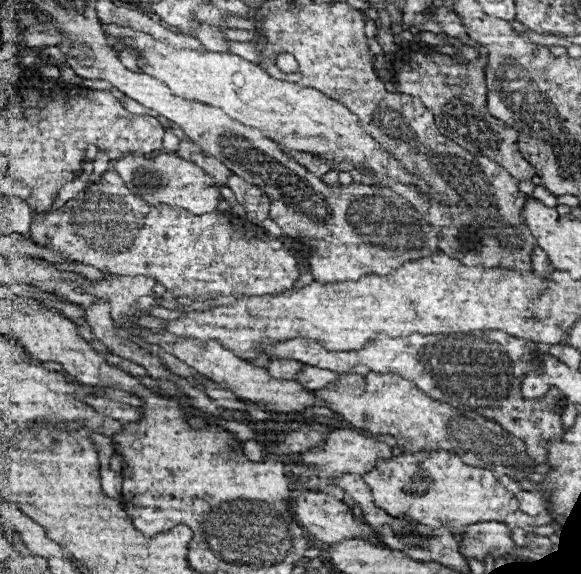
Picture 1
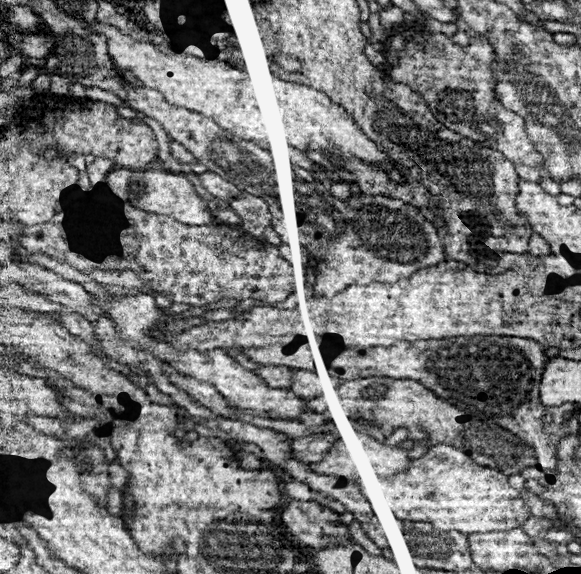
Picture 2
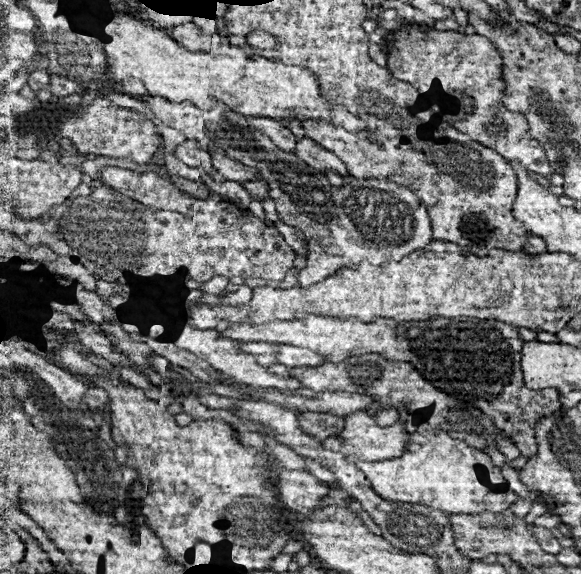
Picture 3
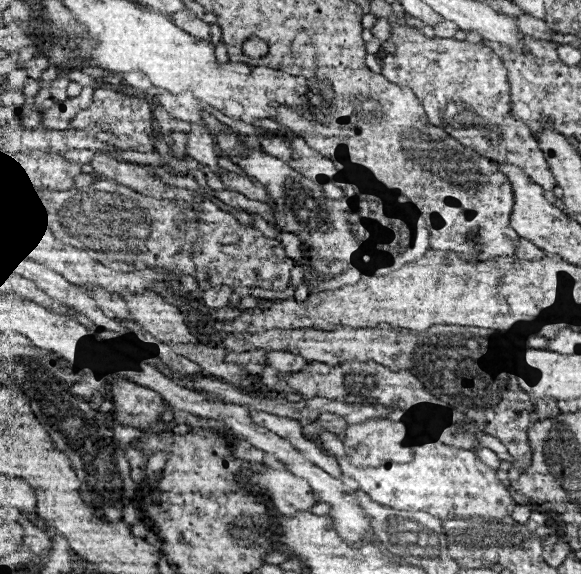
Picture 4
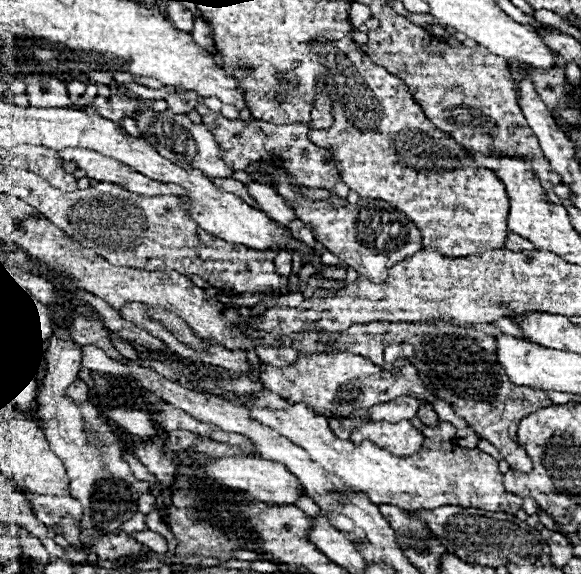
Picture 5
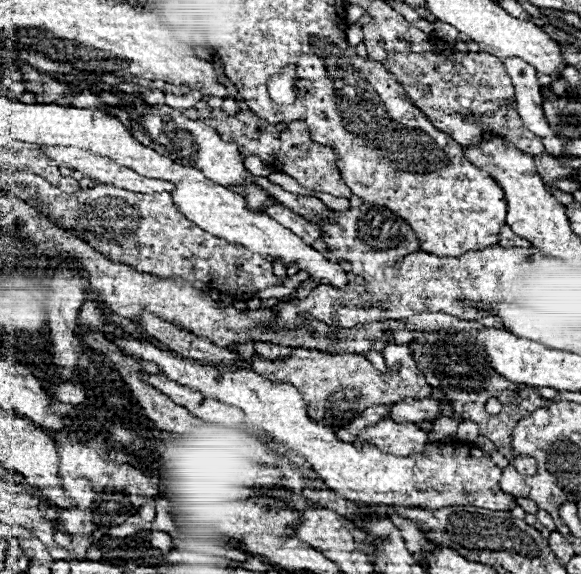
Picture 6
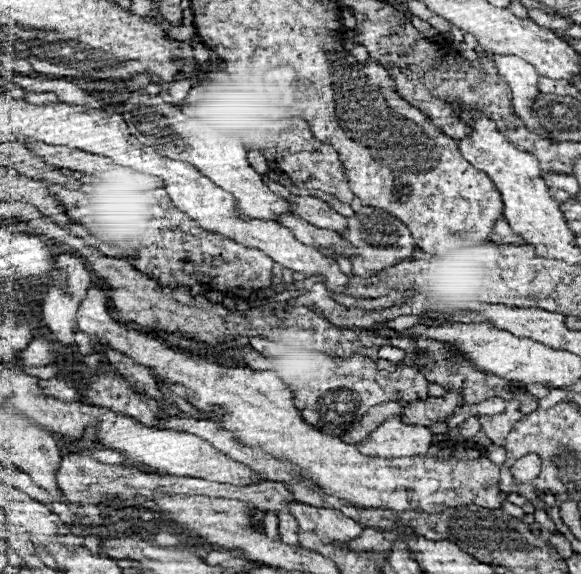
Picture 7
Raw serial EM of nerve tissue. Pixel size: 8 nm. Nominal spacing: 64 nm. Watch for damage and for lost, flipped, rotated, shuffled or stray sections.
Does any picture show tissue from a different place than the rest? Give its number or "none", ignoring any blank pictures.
none

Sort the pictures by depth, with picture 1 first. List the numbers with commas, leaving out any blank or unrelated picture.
1, 2, 3, 4, 5, 6, 7

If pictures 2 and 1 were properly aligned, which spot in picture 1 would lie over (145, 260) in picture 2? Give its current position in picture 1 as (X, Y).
(148, 248)

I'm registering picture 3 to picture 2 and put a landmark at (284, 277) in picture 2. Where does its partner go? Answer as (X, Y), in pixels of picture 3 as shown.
(282, 257)

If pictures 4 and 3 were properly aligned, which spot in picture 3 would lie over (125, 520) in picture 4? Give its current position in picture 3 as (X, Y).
(124, 530)

